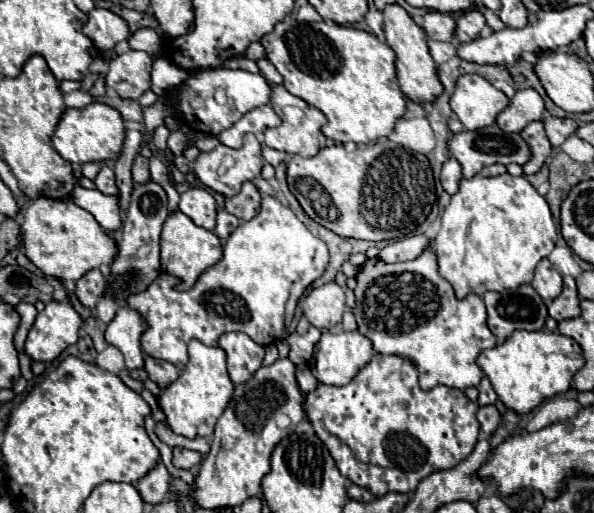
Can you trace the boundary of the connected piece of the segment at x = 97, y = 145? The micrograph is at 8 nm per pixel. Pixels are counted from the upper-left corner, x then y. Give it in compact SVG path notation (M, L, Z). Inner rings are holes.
M91 102L85 108L67 108L53 134L53 146L71 164L117 160L125 140L125 124L119 112L103 102Z

